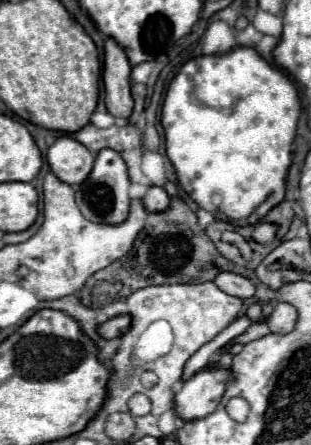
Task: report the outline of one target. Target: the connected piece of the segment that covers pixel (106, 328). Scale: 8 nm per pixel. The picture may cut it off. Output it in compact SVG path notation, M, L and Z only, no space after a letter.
M119 316L119 318L111 318L111 320L107 320L107 322L103 322L103 324L99 324L99 336L101 338L121 338L125 332L127 332L127 326L129 326L129 318L123 318L123 316Z

